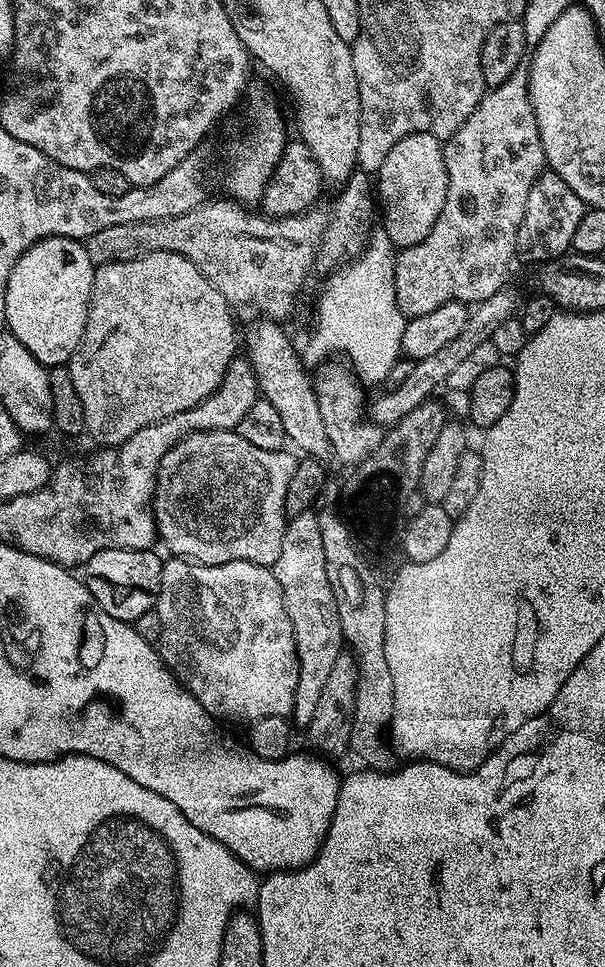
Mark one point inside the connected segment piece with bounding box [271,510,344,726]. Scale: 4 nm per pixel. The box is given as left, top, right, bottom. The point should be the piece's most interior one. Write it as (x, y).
(300, 571)

